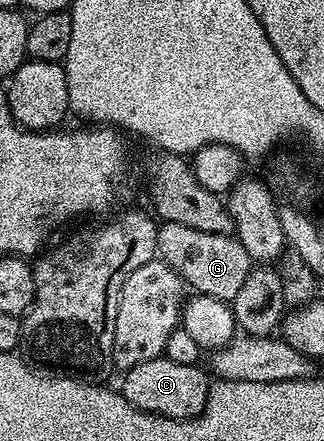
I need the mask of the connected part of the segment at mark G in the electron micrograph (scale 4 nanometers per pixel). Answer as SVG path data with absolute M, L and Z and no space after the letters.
M166 222L160 223L158 229L155 247L158 259L164 260L192 293L230 302L241 290L241 286L245 286L245 278L249 278L253 261L245 246L241 246L234 235L205 234L205 230L193 230L193 226Z

